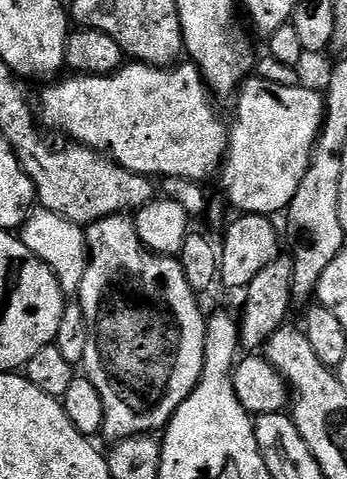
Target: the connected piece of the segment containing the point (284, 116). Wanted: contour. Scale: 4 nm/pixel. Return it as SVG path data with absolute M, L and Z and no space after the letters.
M133 60L128 64L122 65L121 69L116 70L113 74L77 74L76 76L69 77L73 78L62 77L60 80L46 85L49 87L42 92L41 106L39 102L39 122L42 127L64 136L66 139L78 142L81 146L96 150L98 154L108 155L113 161L118 162L123 169L130 170L136 174L152 176L157 180L186 178L192 182L202 184L208 183L208 178L220 168L221 157L225 154L225 145L229 142L229 151L226 152L225 163L221 166L221 186L225 189L225 194L229 197L230 204L241 214L274 216L273 214L278 213L277 215L280 215L282 212L288 210L291 200L295 196L295 192L299 192L299 184L303 184L303 176L307 176L307 168L313 155L313 145L316 144L317 138L321 135L321 123L325 120L324 97L318 91L316 94L315 91L308 90L308 85L284 86L283 84L271 84L271 80L263 80L256 76L250 76L241 83L239 93L236 95L237 119L233 122L233 131L230 132L228 138L225 135L225 126L221 123L221 118L217 115L216 108L213 107L212 100L214 101L214 99L211 97L209 87L205 84L205 78L201 74L200 68L194 66L192 61L189 60L182 61L180 64L174 64L168 68L163 66L147 66L144 62Z

